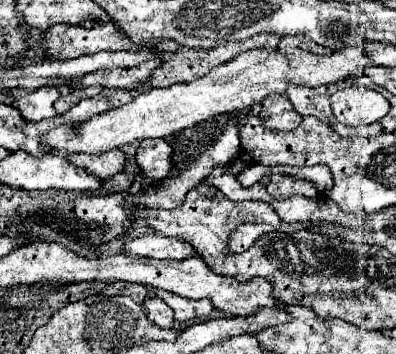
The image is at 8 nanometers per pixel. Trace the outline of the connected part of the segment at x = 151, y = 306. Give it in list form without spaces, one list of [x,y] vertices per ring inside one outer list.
[[[148,297],[144,303],[146,303],[146,309],[148,309],[150,321],[154,321],[156,325],[162,325],[162,327],[172,327],[174,311],[162,299]]]

